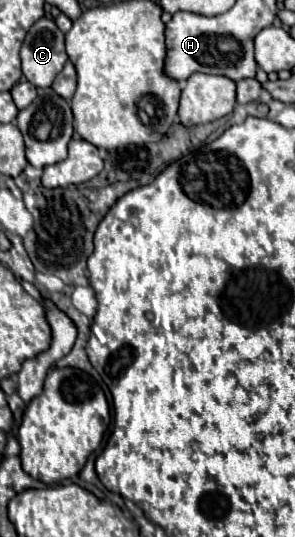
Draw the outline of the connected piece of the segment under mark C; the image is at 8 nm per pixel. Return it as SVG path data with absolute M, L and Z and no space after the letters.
M40 18L28 30L22 44L22 72L38 88L48 88L68 60L64 50L64 32L50 18Z

